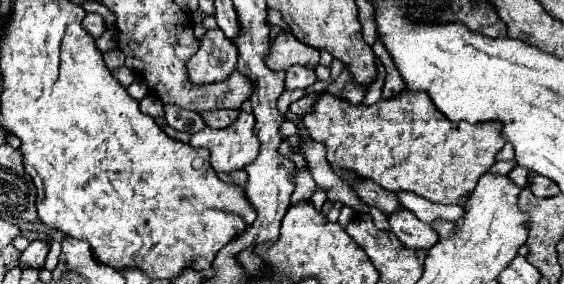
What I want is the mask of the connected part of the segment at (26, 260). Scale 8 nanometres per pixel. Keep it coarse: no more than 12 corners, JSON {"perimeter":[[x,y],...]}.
{"perimeter":[[30,242],[20,254],[20,268],[42,268],[48,244]]}

